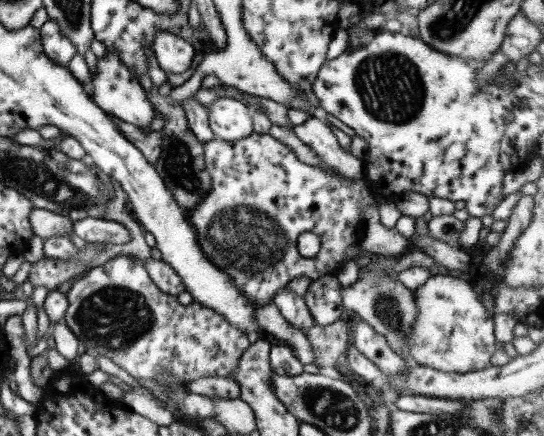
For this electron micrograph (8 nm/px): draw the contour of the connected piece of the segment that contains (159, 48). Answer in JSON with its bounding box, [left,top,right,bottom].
[152,31,198,74]

